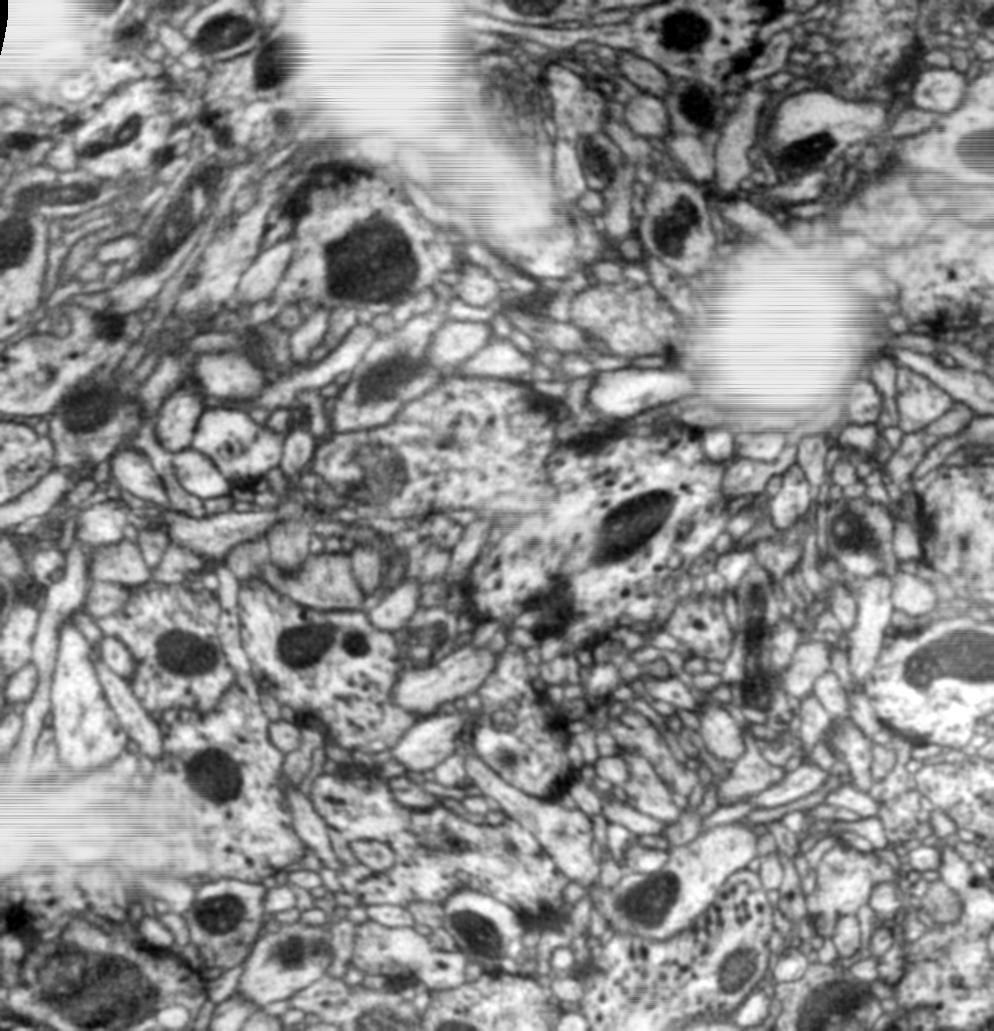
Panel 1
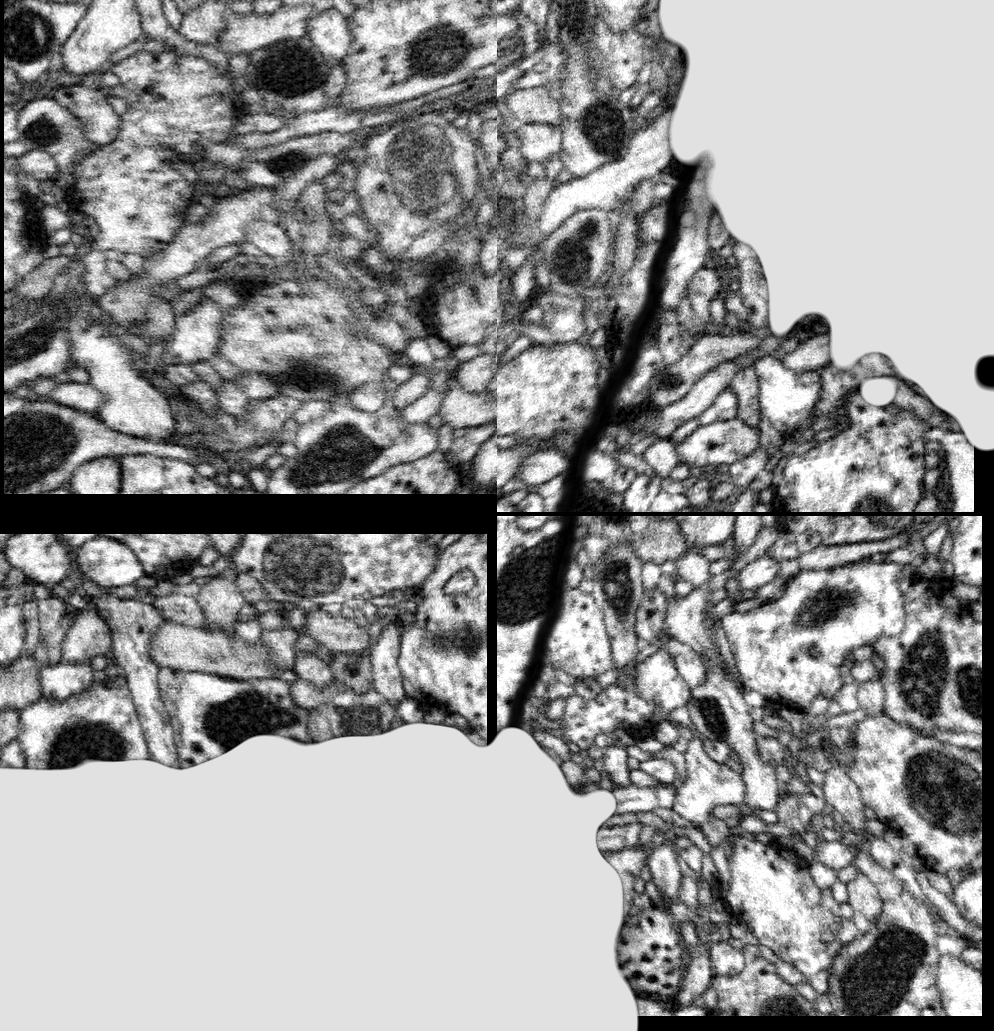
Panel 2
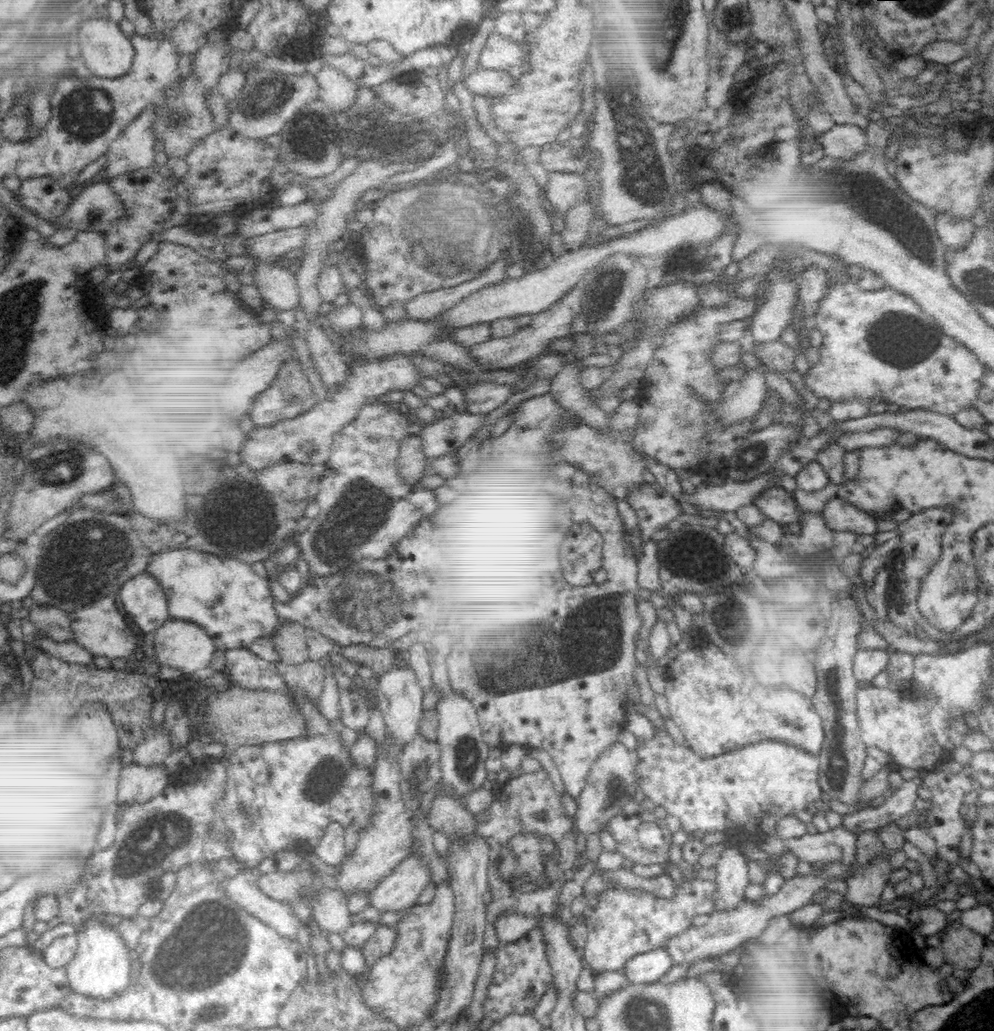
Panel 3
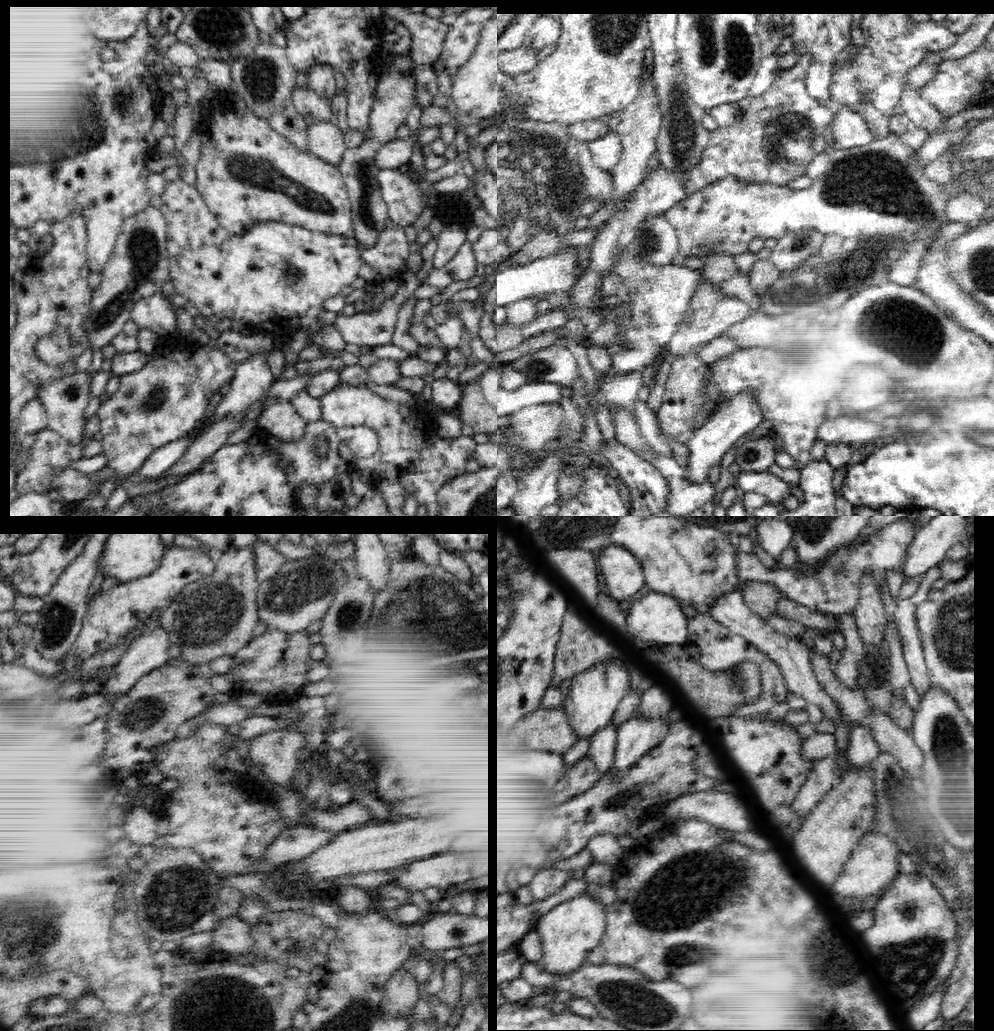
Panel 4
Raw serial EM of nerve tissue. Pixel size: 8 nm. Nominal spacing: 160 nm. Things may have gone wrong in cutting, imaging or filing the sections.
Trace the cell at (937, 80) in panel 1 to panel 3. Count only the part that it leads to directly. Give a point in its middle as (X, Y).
(844, 142)

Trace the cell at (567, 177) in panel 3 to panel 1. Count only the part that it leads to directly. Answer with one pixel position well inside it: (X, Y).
(649, 116)

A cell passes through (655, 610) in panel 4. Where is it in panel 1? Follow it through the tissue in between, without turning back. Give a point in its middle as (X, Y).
(198, 475)

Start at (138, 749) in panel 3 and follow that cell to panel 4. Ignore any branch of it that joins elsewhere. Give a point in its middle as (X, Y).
(657, 702)

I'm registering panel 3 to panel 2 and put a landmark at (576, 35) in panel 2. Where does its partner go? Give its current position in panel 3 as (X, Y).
(616, 96)

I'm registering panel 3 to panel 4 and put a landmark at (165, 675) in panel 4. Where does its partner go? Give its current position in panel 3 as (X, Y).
(142, 186)

